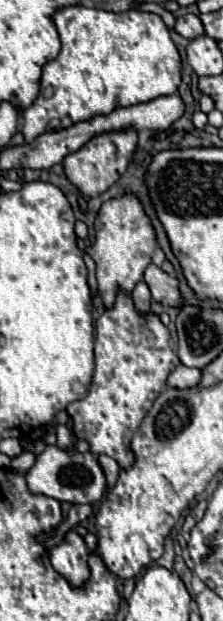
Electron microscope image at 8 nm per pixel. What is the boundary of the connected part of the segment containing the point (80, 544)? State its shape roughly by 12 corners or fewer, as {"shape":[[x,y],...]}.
{"shape":[[76,532],[50,550],[74,588],[90,580],[88,548]]}

